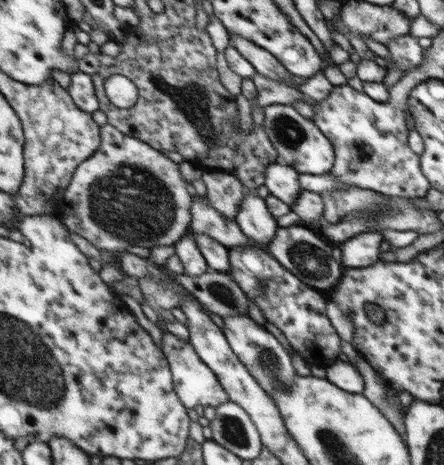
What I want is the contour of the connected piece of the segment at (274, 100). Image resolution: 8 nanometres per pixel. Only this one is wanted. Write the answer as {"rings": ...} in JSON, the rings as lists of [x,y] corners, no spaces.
{"rings":[[[254,74],[251,80],[258,89],[258,97],[250,101],[252,107],[264,108],[272,104],[292,105],[302,99],[302,94],[298,90],[294,90],[294,87],[278,84],[262,74]]]}

